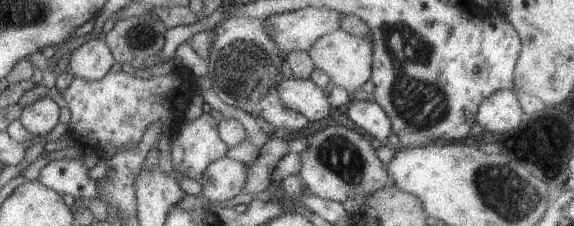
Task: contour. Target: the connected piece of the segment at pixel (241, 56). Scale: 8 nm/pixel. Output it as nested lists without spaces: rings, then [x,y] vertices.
[[[225,17],[213,29],[207,76],[212,90],[224,104],[240,108],[250,117],[263,118],[275,128],[302,130],[309,120],[282,105],[275,89],[278,79],[282,80],[280,64],[284,59],[270,36],[268,22],[267,18]]]

